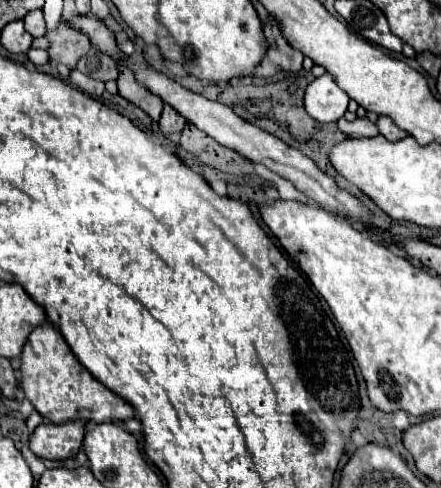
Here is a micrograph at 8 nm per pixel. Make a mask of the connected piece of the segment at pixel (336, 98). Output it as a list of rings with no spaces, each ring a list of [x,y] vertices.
[[[331,73],[313,79],[305,91],[305,109],[321,123],[341,119],[347,111],[347,103],[349,95],[337,85]]]

